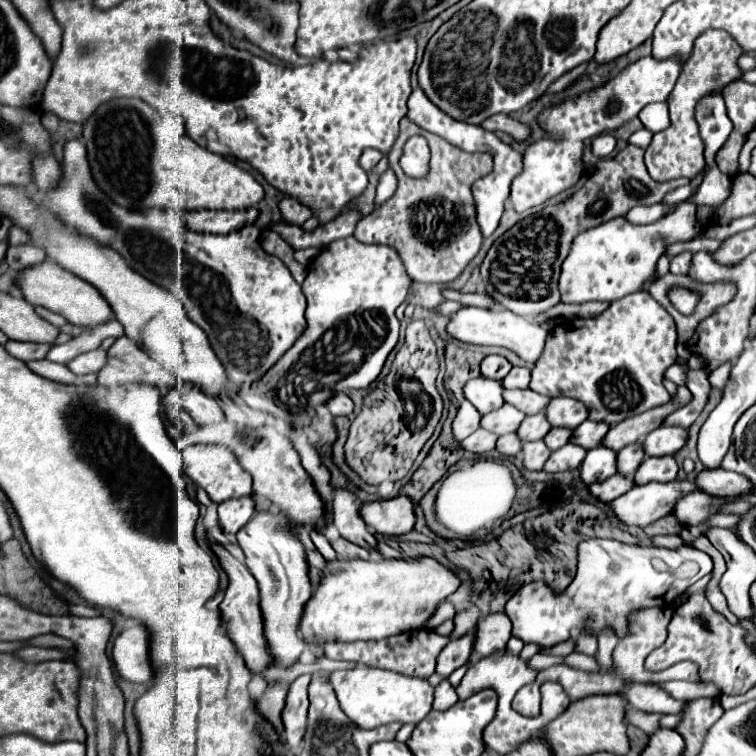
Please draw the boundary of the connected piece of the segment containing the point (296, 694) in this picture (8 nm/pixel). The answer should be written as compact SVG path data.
M304 674L304 676L298 676L288 688L281 720L284 738L290 746L298 746L306 732L306 710L308 710L306 690L308 690L308 684L310 684L310 676Z

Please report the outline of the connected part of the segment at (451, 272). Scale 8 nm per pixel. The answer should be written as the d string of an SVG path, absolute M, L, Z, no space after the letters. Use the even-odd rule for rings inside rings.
M402 118L398 142L392 146L388 160L398 176L398 188L390 200L376 206L358 222L354 236L364 244L392 244L398 250L408 276L416 282L452 282L478 254L482 244L470 186L492 170L492 156L462 152L444 138L422 130L410 118ZM408 134L424 134L432 150L430 170L424 178L408 178L398 164L400 144L408 140Z

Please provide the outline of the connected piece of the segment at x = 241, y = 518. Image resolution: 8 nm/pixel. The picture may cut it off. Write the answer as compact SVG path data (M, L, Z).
M250 496L238 500L226 500L218 506L218 516L220 516L220 528L226 534L236 534L254 516L254 502Z

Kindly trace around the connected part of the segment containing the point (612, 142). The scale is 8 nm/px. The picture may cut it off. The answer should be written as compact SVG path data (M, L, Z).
M601 134L592 140L591 148L595 156L603 158L608 156L615 148L617 139L610 134Z

